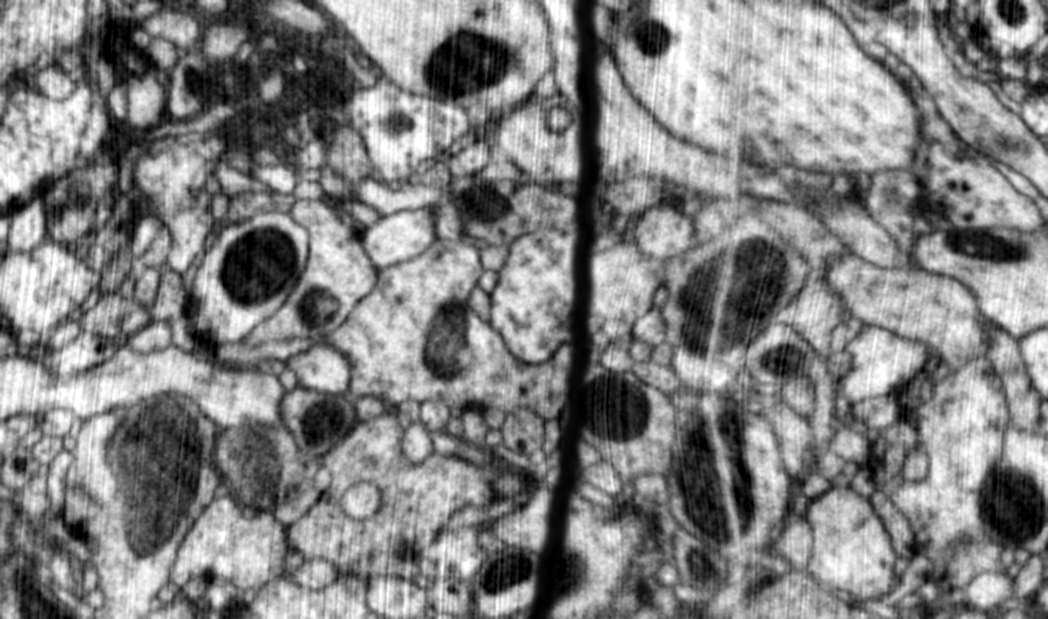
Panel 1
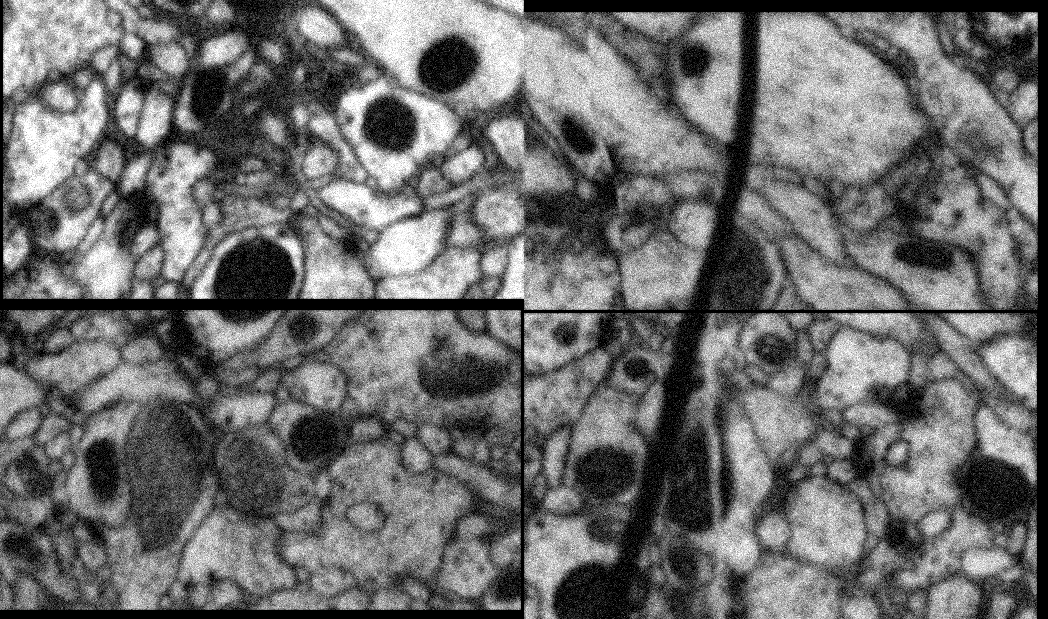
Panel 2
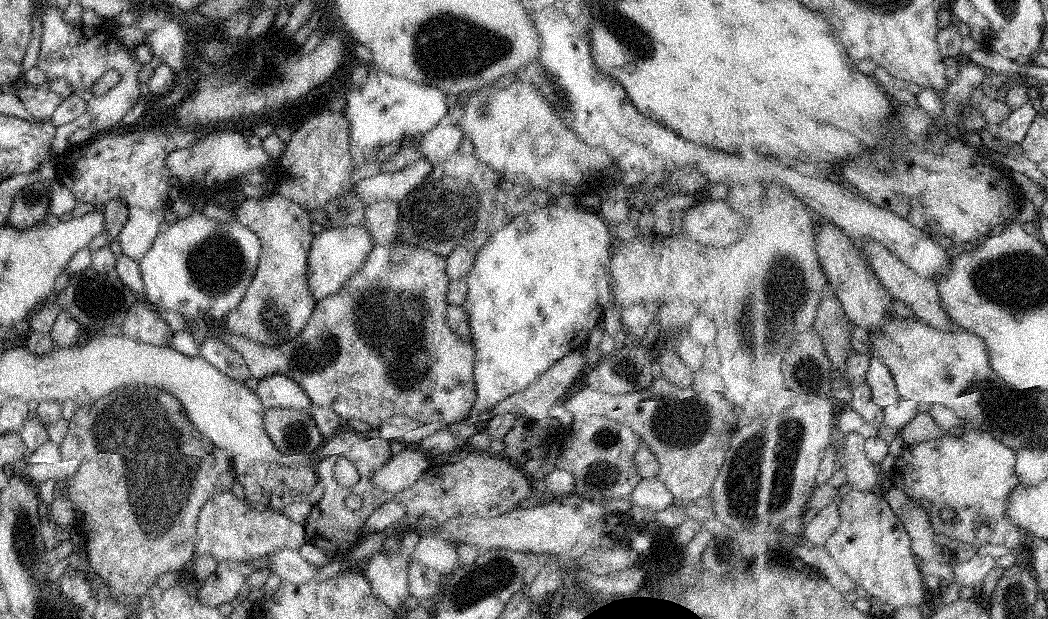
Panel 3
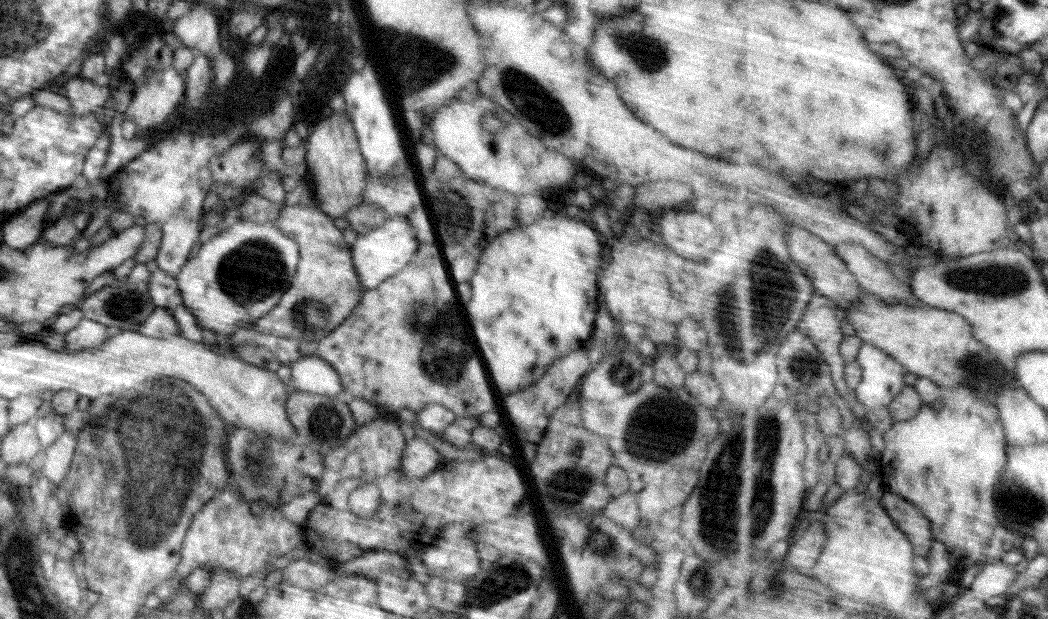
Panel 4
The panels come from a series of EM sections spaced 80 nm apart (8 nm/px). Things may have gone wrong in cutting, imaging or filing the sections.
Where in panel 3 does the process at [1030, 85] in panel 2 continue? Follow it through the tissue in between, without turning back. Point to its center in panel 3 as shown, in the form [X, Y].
[1045, 137]

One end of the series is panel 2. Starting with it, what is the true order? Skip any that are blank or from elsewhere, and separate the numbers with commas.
2, 1, 4, 3

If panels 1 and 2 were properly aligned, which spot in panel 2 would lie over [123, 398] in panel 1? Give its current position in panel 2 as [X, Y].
[122, 404]

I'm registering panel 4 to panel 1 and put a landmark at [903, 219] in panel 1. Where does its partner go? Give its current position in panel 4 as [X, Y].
[890, 246]

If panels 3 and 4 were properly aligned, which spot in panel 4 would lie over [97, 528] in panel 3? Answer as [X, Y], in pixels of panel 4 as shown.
[86, 535]

